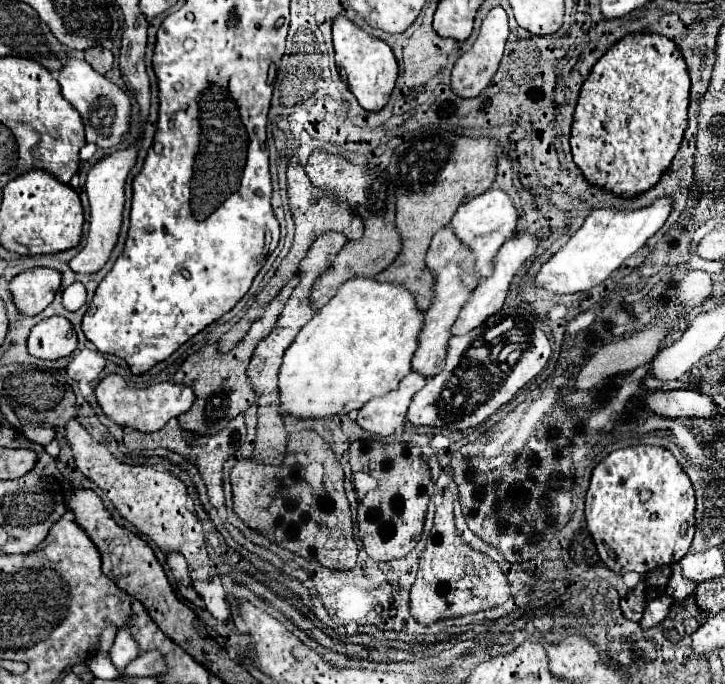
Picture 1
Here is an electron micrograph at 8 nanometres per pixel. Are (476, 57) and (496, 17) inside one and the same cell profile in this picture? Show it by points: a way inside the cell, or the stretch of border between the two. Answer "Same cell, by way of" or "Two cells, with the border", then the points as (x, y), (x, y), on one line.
Same cell, by way of (493, 44)

